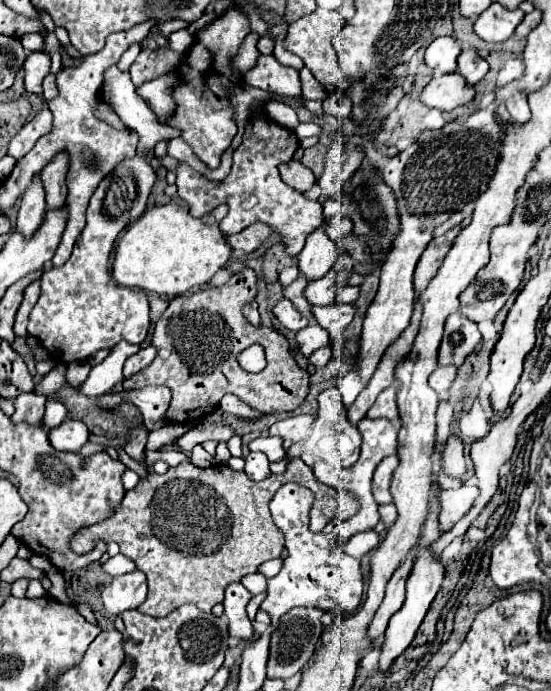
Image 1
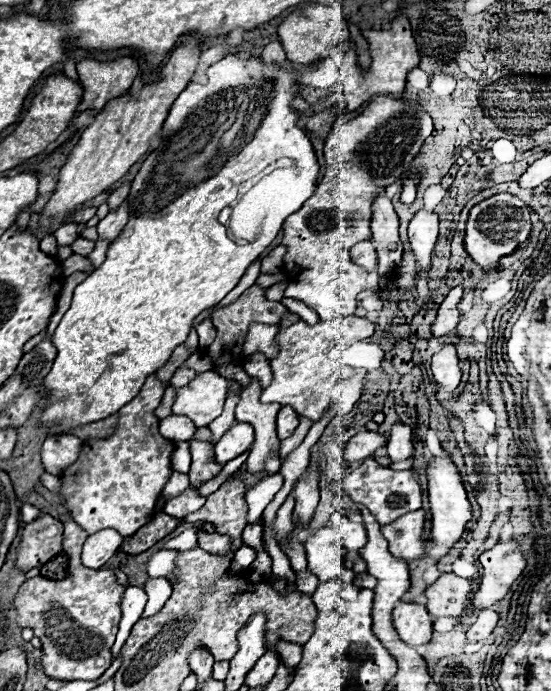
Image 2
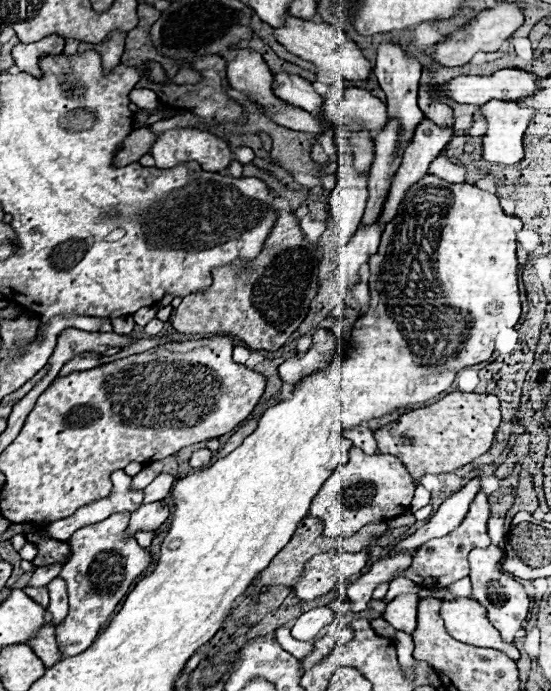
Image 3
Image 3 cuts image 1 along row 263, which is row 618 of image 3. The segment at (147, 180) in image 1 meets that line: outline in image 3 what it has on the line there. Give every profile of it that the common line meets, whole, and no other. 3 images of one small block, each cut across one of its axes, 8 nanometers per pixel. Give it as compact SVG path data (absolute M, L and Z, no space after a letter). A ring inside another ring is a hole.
M128 513L112 514L102 522L76 530L68 540L74 550L74 556L68 558L58 576L68 586L70 612L62 626L56 626L58 648L64 656L76 656L88 646L92 646L102 624L106 624L114 608L128 594L130 584L152 564L150 554L142 546L138 546L134 538L122 538L122 530L126 530L128 524Z

